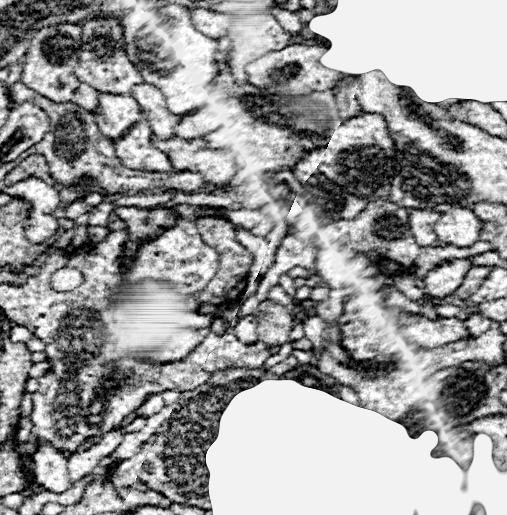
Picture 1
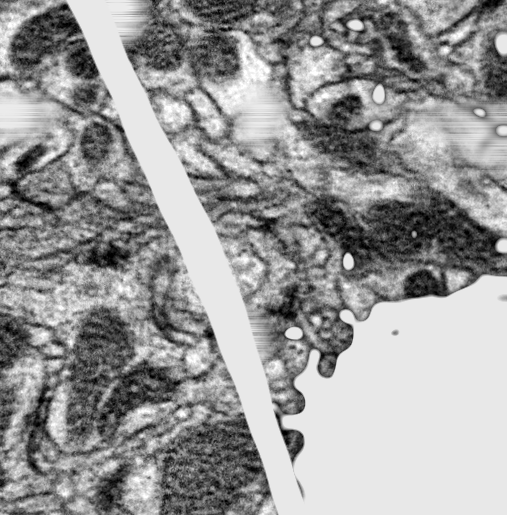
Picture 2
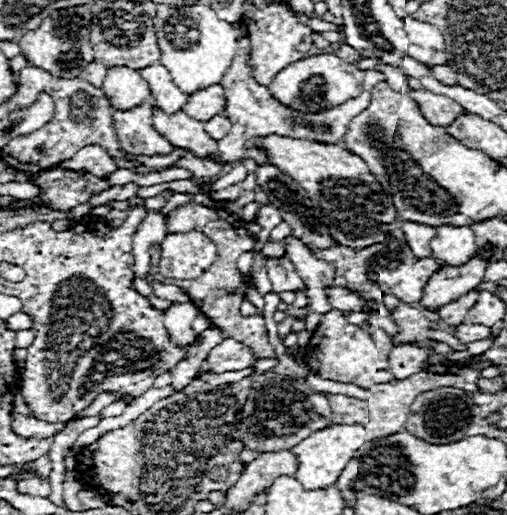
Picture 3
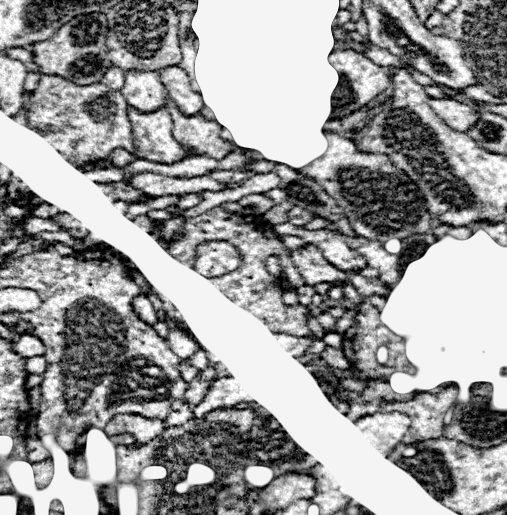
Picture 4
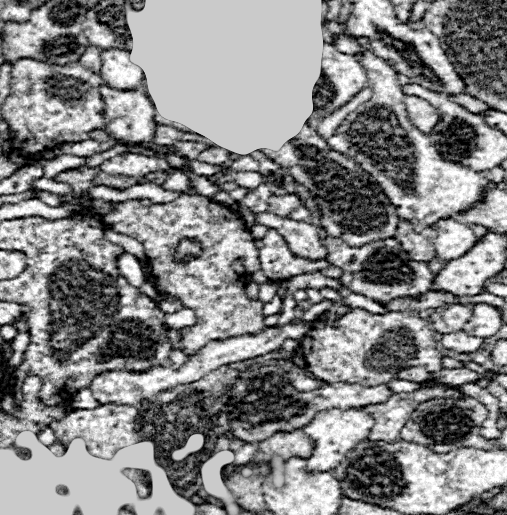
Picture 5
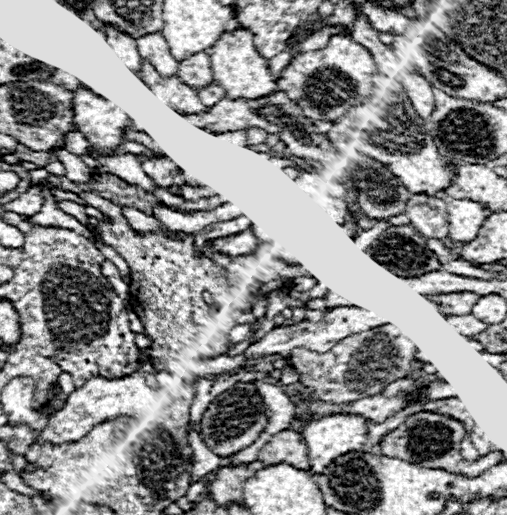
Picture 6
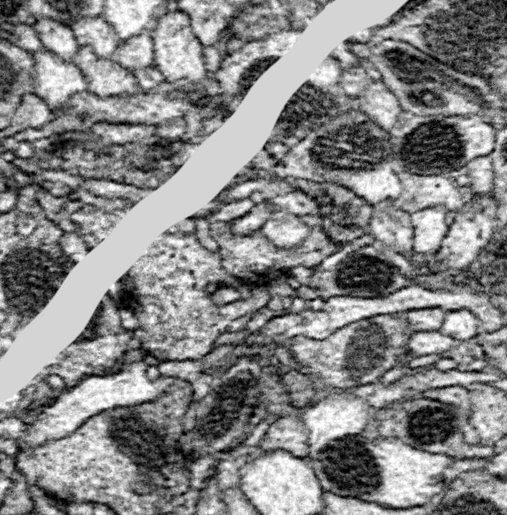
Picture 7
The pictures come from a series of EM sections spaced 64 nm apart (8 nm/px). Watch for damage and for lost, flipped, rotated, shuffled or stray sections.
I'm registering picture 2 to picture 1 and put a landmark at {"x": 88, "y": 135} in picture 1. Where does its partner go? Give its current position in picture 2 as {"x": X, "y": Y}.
{"x": 113, "y": 151}

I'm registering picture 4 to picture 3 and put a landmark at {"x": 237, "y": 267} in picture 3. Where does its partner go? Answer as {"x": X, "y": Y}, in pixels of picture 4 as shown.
{"x": 269, "y": 264}

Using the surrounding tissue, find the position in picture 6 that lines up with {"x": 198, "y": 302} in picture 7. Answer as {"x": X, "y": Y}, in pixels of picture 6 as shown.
{"x": 194, "y": 317}

